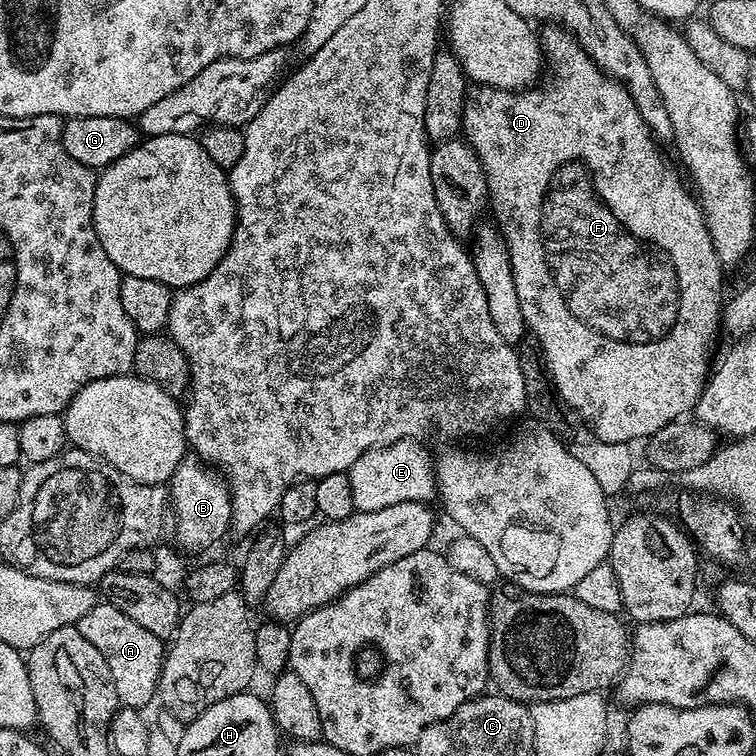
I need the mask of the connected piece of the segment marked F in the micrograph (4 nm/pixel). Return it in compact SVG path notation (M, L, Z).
M570 164L568 168L572 168L572 174L570 170L568 174L562 170L554 186L544 186L538 208L538 242L548 276L552 278L564 308L580 326L614 344L646 348L646 344L658 342L660 336L676 330L680 324L684 290L674 254L660 242L636 234L632 226L616 214L600 192L590 164Z

